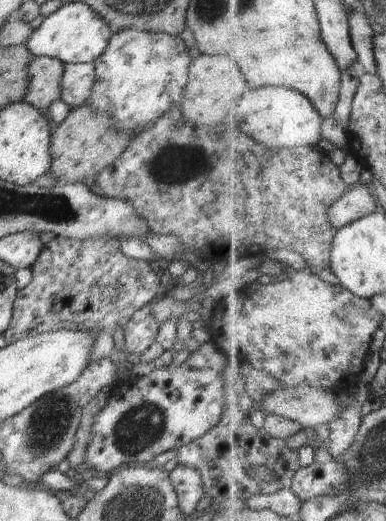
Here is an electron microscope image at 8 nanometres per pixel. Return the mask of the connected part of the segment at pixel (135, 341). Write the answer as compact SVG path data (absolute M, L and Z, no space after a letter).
M149 304L133 312L133 317L124 327L125 349L133 355L141 355L153 345L159 329L158 321L153 319Z

